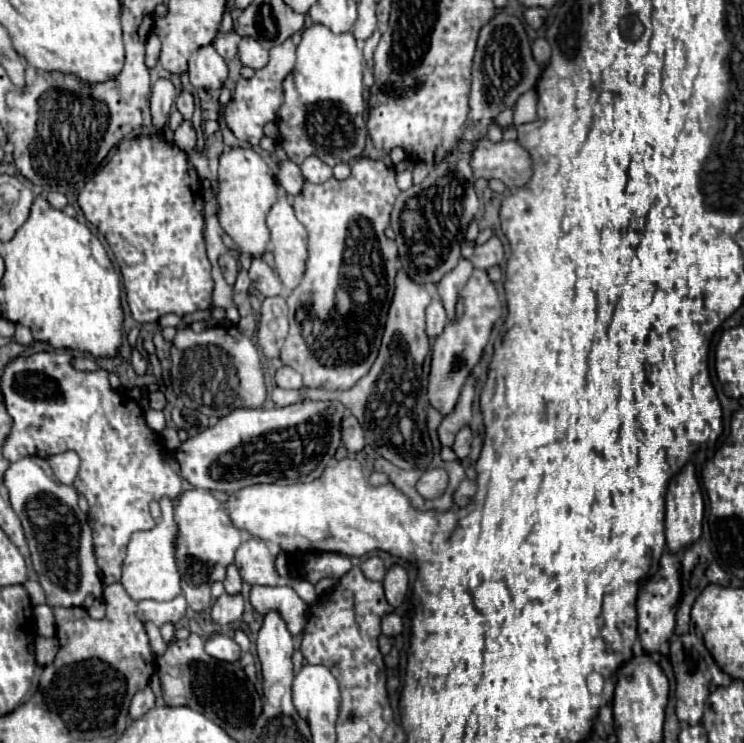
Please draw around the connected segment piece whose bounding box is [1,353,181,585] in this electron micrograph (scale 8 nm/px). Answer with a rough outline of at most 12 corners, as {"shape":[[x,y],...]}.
{"shape":[[69,353],[7,363],[5,459],[77,451],[103,583],[149,503],[181,495],[161,437]]}

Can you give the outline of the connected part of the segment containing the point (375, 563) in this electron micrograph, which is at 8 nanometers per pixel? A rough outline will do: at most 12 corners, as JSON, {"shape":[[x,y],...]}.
{"shape":[[367,557],[361,571],[371,581],[383,581],[385,567],[379,557]]}

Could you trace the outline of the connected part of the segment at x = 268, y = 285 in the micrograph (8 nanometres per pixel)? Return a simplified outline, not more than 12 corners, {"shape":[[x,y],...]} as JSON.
{"shape":[[263,259],[251,261],[249,277],[265,297],[279,295],[281,285]]}

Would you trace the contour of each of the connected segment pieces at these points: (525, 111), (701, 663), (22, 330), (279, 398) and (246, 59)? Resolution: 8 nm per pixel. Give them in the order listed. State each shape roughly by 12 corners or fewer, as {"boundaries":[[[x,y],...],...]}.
{"boundaries":[[[537,91],[519,97],[513,107],[515,125],[537,119]],[[697,633],[671,641],[677,717],[701,723],[715,661]],[[15,325],[11,341],[31,345],[34,339],[27,327]],[[275,387],[271,399],[277,407],[297,403],[297,391]],[[243,37],[239,59],[245,67],[263,69],[269,51]]]}

